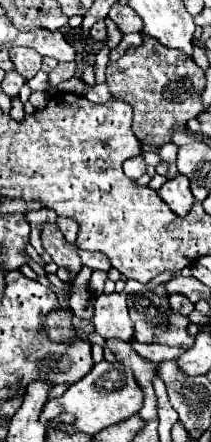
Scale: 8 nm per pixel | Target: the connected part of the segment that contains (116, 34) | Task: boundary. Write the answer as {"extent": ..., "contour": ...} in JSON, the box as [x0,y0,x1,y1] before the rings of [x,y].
{"extent":[104,16,123,49],"contour":[[[108,16],[104,19],[104,21],[106,23],[108,31],[106,44],[110,49],[114,49],[121,42],[123,35],[121,34],[115,23],[113,23],[113,21],[111,21]]]}

